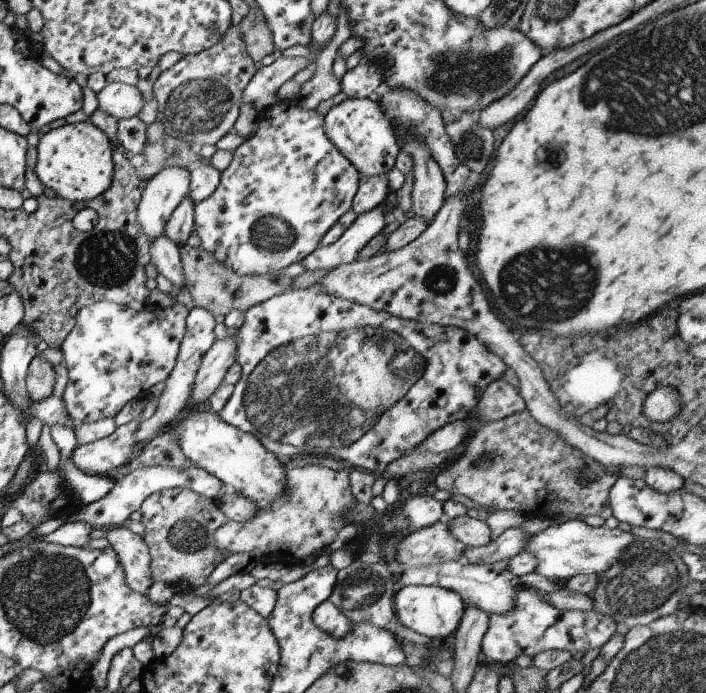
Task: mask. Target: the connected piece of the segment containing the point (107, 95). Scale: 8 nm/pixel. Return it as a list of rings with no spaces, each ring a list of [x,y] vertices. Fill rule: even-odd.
[[[107,83],[95,94],[95,98],[97,109],[109,114],[116,121],[136,118],[145,104],[136,86],[122,83]]]

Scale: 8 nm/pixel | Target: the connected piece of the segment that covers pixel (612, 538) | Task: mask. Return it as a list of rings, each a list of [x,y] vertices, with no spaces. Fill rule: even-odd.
[[[567,519],[557,525],[547,527],[543,532],[530,536],[529,542],[523,551],[530,552],[537,560],[535,573],[545,578],[554,578],[552,582],[563,583],[568,578],[577,575],[598,575],[614,565],[624,550],[632,544],[635,539],[628,531],[615,527],[607,529],[604,527],[590,527],[579,519]]]

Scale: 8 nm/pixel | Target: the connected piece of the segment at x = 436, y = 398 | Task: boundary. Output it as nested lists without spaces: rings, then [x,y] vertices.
[[[317,283],[310,288],[303,288],[303,290],[289,289],[285,293],[274,295],[249,308],[243,313],[243,324],[231,333],[235,336],[235,344],[237,344],[235,346],[235,362],[239,364],[240,376],[239,380],[235,382],[233,392],[227,398],[225,406],[216,413],[218,418],[241,432],[253,434],[259,444],[276,457],[279,455],[291,459],[298,456],[331,457],[348,467],[359,468],[361,471],[369,473],[383,473],[387,464],[401,456],[413,453],[413,450],[427,438],[428,434],[435,432],[437,428],[465,419],[474,410],[483,389],[493,381],[501,379],[503,372],[507,370],[506,364],[493,351],[490,351],[485,343],[462,328],[403,320],[387,314],[387,312],[359,306],[351,300],[335,298],[331,294],[323,292]]]

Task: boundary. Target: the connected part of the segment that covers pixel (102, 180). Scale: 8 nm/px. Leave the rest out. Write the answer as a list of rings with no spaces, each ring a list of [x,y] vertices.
[[[90,121],[65,124],[39,137],[35,177],[57,197],[70,202],[89,201],[109,188],[113,176],[112,144]]]

